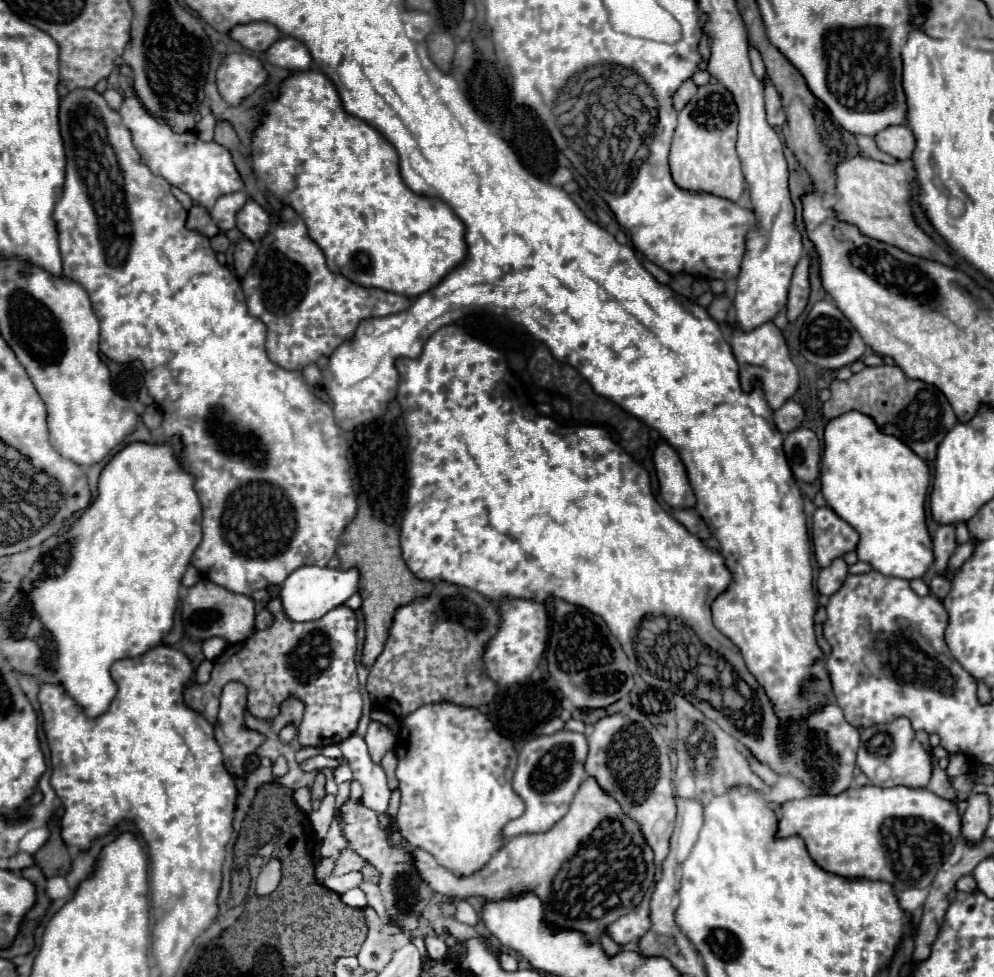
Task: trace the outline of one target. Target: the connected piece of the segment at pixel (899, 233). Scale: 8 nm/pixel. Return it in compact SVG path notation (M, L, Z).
M854 155L846 161L840 161L834 167L834 175L836 175L834 213L838 221L856 225L862 235L894 245L910 255L932 259L944 265L954 265L954 259L944 249L940 249L926 233L922 233L922 229L912 219L912 209L908 203L914 187L914 163L910 159L888 165L870 159L866 155Z

